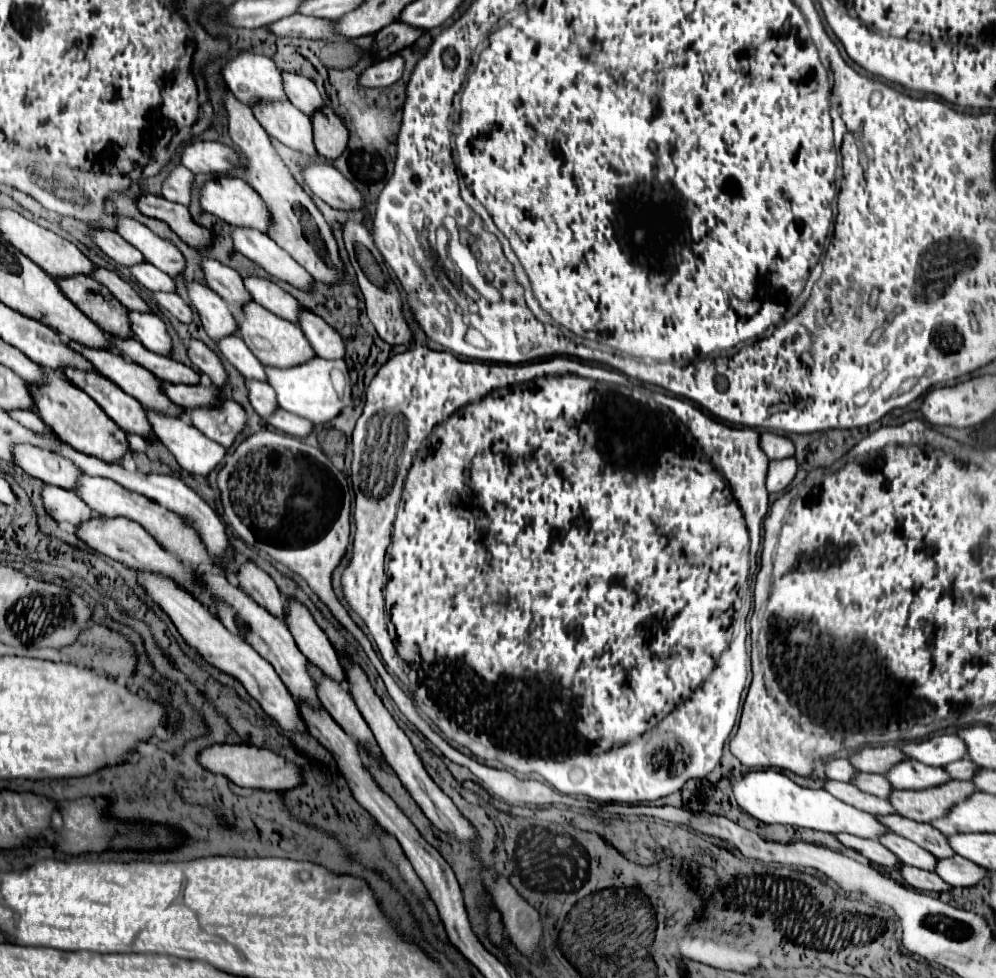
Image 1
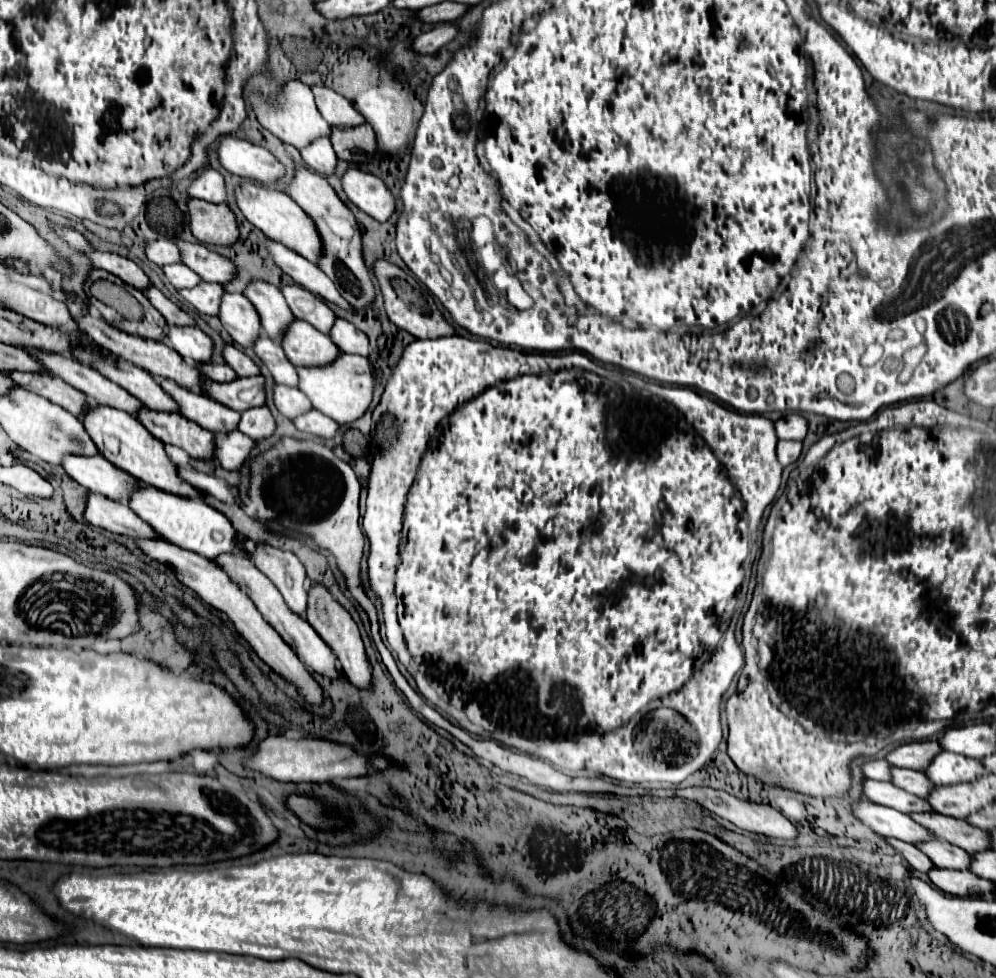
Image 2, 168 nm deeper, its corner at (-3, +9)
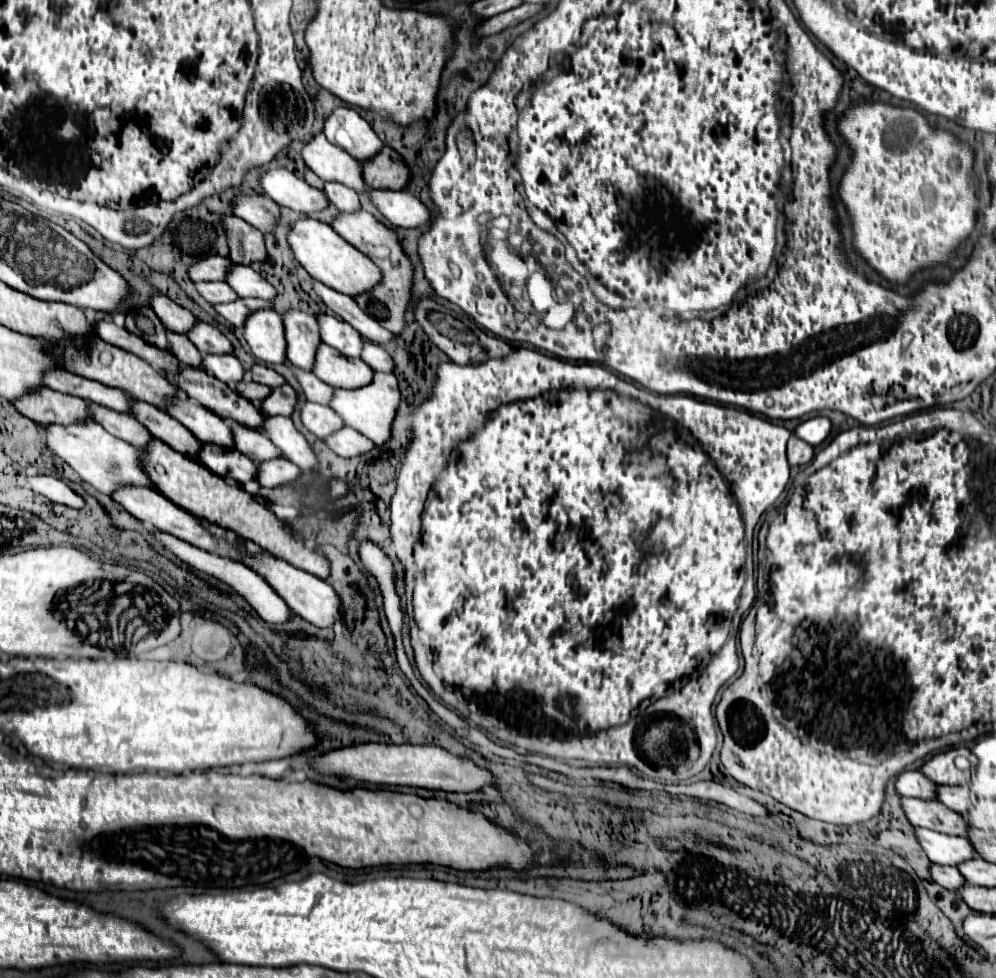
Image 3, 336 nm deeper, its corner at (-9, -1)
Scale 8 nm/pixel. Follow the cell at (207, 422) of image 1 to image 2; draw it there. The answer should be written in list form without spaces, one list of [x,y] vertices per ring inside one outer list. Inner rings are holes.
[[[251,407],[241,413],[241,421],[237,429],[251,439],[263,439],[263,437],[273,435],[275,421],[267,407]]]

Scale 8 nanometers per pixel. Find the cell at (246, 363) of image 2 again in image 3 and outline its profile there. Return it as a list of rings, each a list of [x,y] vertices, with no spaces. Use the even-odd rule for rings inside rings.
[[[253,365],[251,369],[251,379],[257,381],[257,383],[263,383],[267,387],[279,387],[279,385],[285,385],[285,377],[279,375],[277,371],[265,367],[265,365]]]

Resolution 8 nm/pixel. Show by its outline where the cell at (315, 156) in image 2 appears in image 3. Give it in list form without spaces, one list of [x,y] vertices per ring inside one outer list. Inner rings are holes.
[[[325,183],[325,193],[341,213],[355,213],[361,209],[359,195],[349,187],[341,187],[341,183]]]

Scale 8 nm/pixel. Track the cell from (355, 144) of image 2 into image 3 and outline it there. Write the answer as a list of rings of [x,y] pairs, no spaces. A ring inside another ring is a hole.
[[[383,147],[379,155],[363,163],[363,169],[365,181],[371,189],[405,189],[411,175],[409,165],[391,147]]]

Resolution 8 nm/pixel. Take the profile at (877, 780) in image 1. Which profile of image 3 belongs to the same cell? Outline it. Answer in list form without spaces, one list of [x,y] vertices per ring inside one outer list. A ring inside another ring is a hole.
[[[939,787],[939,801],[953,811],[965,813],[973,805],[973,793],[967,787]]]

